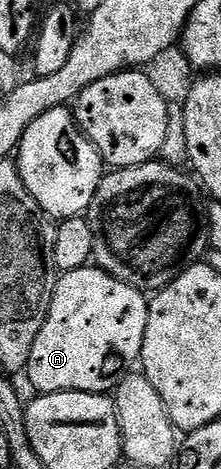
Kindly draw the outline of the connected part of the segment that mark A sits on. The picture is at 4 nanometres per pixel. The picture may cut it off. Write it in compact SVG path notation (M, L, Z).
M95 265L65 271L59 278L52 288L48 316L34 341L26 368L33 392L46 395L55 391L89 391L95 395L115 392L122 376L131 368L128 366L135 364L142 353L148 316L145 292L118 281Z

